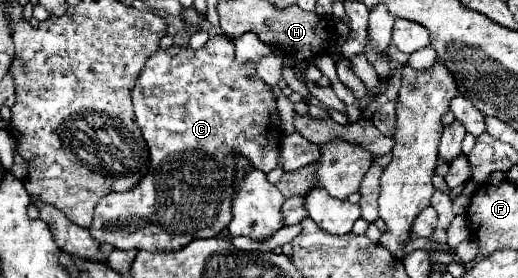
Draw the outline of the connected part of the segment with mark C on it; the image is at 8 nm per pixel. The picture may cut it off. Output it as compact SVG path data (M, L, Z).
M211 37L199 51L193 51L191 47L169 47L169 49L159 49L153 57L147 59L135 87L133 87L133 107L135 107L135 119L137 125L141 127L141 133L149 145L151 153L151 169L143 177L143 181L133 187L127 193L111 193L99 199L93 215L93 225L89 227L89 233L93 239L99 243L109 243L117 249L147 249L147 251L167 251L167 249L179 249L185 247L187 243L195 239L211 239L219 237L221 231L231 223L231 197L233 197L233 175L235 175L235 153L241 153L245 159L249 159L251 165L255 165L261 171L271 171L279 163L279 139L283 135L281 123L279 123L279 113L275 107L275 97L271 87L257 75L257 69L253 63L239 63L235 59L235 45L231 39L225 37Z

